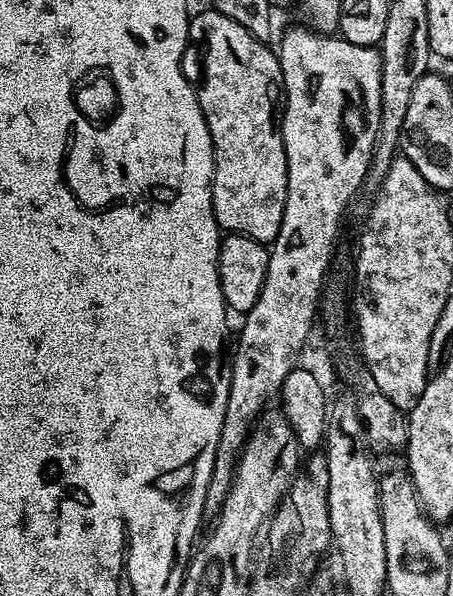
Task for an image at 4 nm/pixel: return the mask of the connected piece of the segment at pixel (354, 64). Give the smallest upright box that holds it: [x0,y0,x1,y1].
[206,27,382,515]

